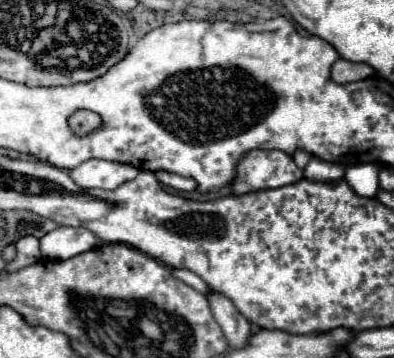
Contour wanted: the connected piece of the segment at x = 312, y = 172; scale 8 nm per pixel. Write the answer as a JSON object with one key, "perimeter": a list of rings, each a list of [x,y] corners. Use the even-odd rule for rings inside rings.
{"perimeter":[[[312,157],[310,163],[304,167],[304,177],[312,181],[336,181],[336,177],[344,175],[344,167],[336,163],[322,161],[318,157]]]}

